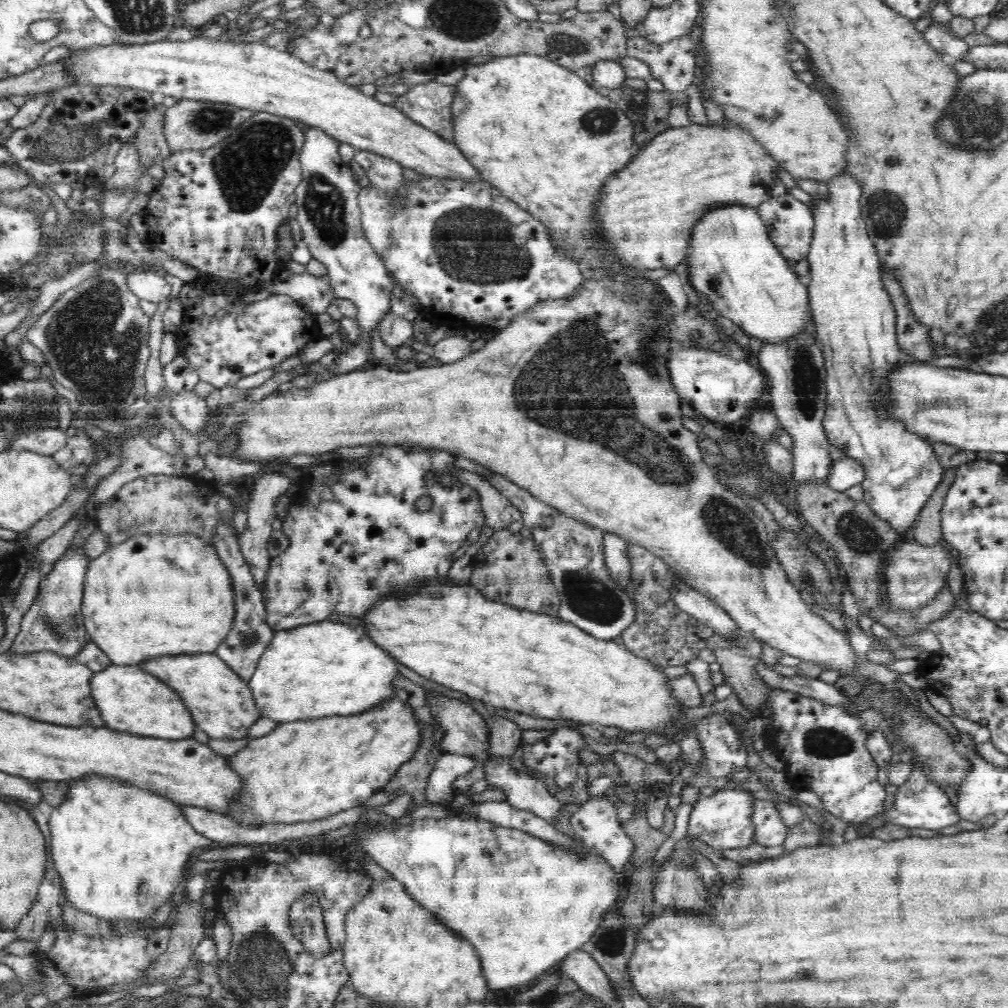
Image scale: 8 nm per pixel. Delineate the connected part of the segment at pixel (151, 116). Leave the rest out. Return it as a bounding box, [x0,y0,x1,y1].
[135,105,171,171]

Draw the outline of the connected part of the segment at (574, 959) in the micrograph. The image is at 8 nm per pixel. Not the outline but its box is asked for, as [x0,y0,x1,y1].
[557,948,615,1006]

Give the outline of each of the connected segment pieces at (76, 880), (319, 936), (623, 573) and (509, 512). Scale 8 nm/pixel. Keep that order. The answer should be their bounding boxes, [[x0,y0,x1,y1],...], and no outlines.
[[48,775,220,924],[289,894,332,957],[603,533,631,590],[454,470,522,531]]

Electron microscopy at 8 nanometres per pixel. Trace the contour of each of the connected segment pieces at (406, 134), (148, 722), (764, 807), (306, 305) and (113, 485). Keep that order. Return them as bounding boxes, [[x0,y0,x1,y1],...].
[[60,36,481,179],[90,665,194,741],[752,799,786,846],[265,271,336,318],[86,436,191,507]]

